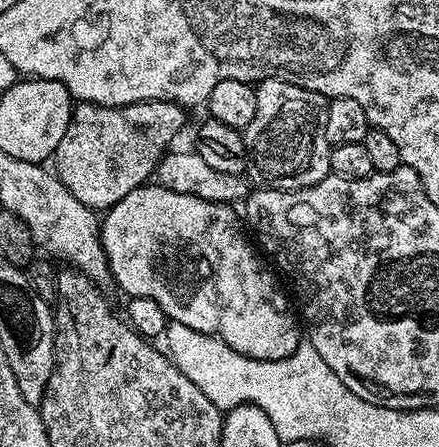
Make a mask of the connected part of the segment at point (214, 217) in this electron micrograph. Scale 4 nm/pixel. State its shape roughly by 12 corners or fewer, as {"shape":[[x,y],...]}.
{"shape":[[157,183],[100,221],[113,284],[254,361],[300,325],[229,204]]}

